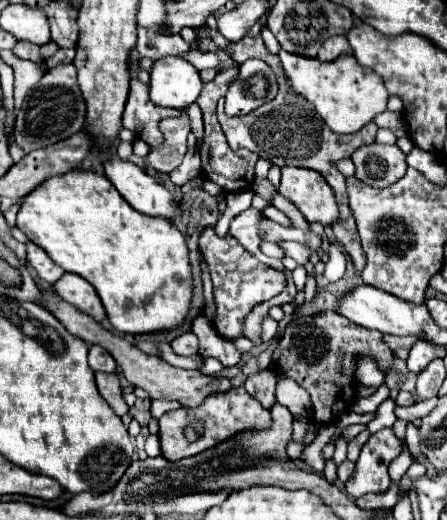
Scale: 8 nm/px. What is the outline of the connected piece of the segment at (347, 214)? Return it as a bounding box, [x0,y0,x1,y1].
[218,35,378,273]

